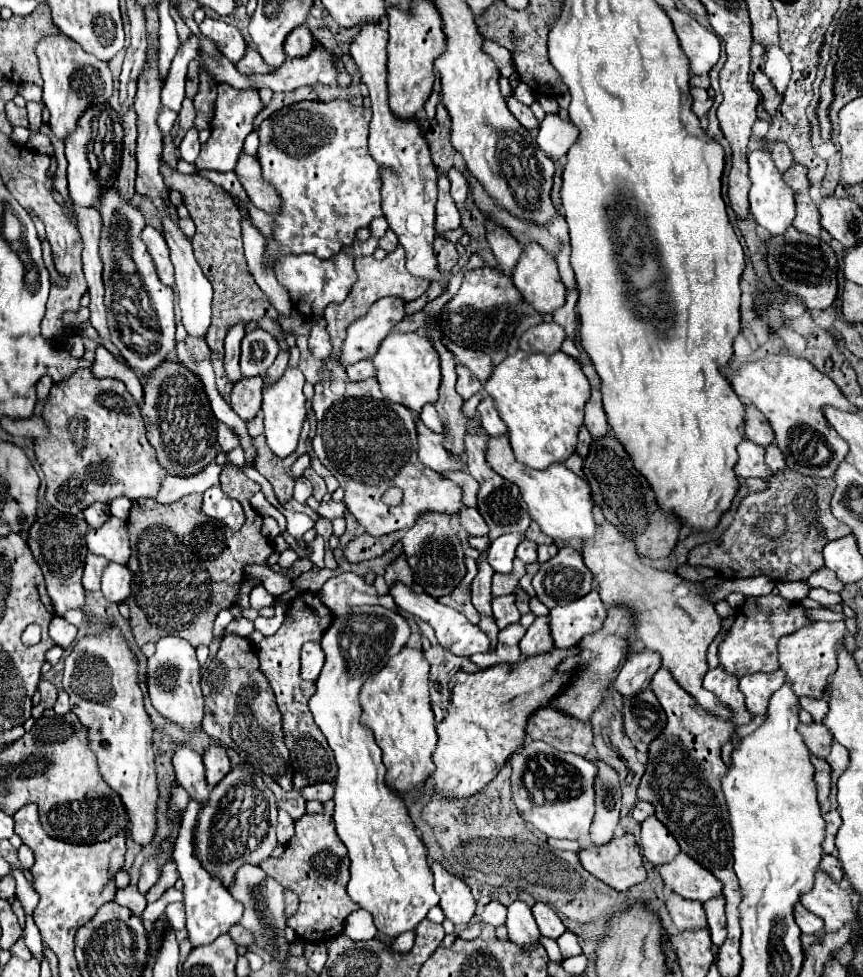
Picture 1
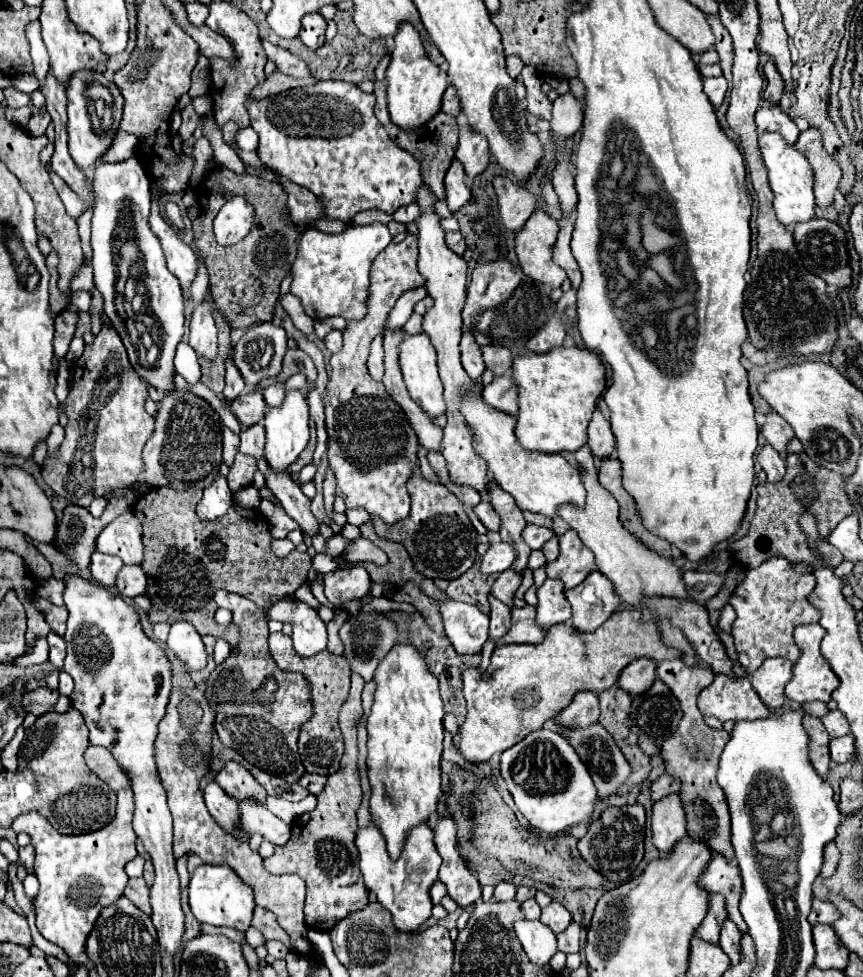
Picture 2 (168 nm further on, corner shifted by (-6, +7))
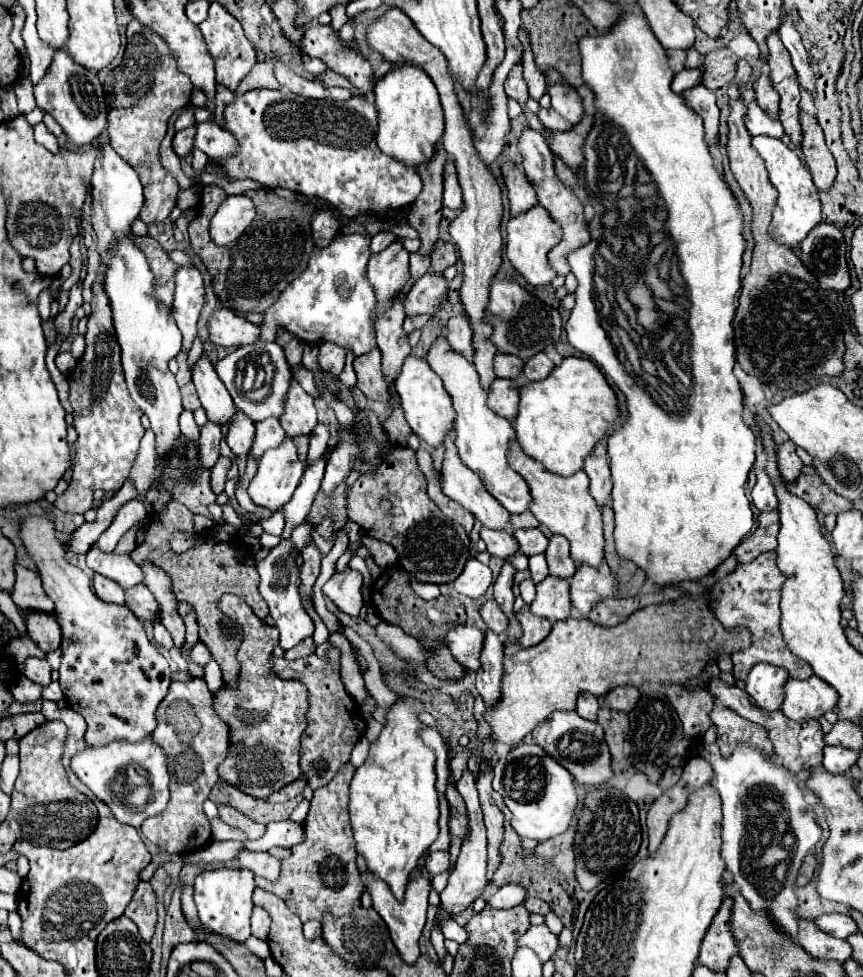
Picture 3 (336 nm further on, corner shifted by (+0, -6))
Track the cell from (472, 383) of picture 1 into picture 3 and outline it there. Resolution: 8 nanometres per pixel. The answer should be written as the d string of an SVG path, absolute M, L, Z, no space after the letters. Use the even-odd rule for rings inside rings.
M454 313L446 323L448 343L450 347L466 357L470 363L474 363L474 347L472 347L472 327L468 323L468 317L462 313Z

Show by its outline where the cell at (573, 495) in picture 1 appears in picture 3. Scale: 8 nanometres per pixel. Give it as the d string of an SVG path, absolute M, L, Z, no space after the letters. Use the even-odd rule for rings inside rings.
M436 341L432 349L428 351L428 365L442 379L444 389L452 397L454 411L456 411L456 419L454 419L456 447L458 447L462 463L470 467L476 475L480 475L484 487L490 491L490 495L494 495L500 501L500 505L508 513L512 515L526 513L530 509L532 493L524 477L520 477L508 465L510 443L516 439L514 425L508 419L498 417L494 411L488 409L486 391L480 387L474 365L470 365L464 357L458 357L458 353L454 353L448 345L442 345L442 341Z

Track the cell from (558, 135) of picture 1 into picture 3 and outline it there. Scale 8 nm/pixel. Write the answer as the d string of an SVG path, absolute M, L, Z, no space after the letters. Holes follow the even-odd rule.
M552 85L548 89L548 95L552 97L552 107L572 125L576 125L582 119L582 101L576 95L576 91L572 87L564 87L564 85Z

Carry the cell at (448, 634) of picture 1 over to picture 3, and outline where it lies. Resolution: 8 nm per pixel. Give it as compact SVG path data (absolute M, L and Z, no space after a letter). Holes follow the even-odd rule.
M454 623L452 629L446 631L444 637L450 653L454 659L468 671L476 671L480 665L480 649L484 641L484 633L476 627L464 625L464 623Z

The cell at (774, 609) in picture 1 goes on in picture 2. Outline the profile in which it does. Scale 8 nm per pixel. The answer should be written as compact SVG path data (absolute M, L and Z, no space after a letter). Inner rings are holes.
M774 556L758 568L748 570L746 578L736 586L728 604L736 610L738 618L732 628L738 662L754 672L766 658L782 656L790 662L800 658L800 648L794 642L794 628L820 620L820 612L808 604L808 594L814 590L814 568L810 564L788 564L788 560Z

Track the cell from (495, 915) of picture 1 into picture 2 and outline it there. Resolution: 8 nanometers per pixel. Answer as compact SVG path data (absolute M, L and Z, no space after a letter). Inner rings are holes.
M500 882L500 884L494 888L492 900L494 900L494 902L506 902L506 900L512 900L514 896L516 896L516 884L514 884L514 882Z

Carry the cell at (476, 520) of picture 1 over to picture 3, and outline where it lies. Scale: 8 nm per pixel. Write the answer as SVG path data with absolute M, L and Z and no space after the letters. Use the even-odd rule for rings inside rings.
M482 527L480 537L486 543L486 549L488 549L490 555L496 555L496 557L504 559L504 557L510 557L510 555L518 553L518 543L516 543L514 535L506 529Z

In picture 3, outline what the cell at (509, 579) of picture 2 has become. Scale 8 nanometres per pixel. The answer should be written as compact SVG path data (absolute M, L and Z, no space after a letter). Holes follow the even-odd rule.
M494 599L486 601L486 603L480 607L480 615L482 615L484 623L488 625L488 629L492 629L492 631L498 633L498 635L504 635L504 633L506 633L506 629L508 629L508 617L502 613L500 605L498 605Z

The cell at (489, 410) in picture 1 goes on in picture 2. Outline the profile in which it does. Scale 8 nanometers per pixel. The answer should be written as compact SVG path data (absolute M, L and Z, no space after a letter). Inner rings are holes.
M496 376L488 386L484 386L482 396L490 406L494 406L510 416L518 414L516 380L512 380L512 376Z

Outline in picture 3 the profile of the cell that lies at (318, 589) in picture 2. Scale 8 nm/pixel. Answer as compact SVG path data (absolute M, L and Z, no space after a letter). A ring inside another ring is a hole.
M398 695L396 703L386 711L386 723L380 731L380 737L370 743L368 759L362 767L356 769L354 779L350 783L350 821L354 829L356 851L364 855L368 869L386 881L392 893L402 899L410 873L416 867L416 861L424 849L428 849L438 837L438 795L434 789L436 773L434 751L422 741L420 733L428 725L420 721L420 715L426 713L426 705L414 697Z

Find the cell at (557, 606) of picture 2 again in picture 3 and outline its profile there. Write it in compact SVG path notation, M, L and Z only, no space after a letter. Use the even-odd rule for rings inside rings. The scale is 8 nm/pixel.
M546 577L536 585L536 599L530 605L530 611L538 617L554 621L564 621L570 617L570 593L568 581Z

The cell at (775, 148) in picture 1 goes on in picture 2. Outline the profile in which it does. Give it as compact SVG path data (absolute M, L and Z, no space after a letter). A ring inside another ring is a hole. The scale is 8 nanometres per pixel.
M760 106L756 110L756 126L758 130L772 130L778 134L784 134L786 142L794 144L798 140L800 130L796 128L796 124L790 120L790 116L786 112L782 112L780 106Z

